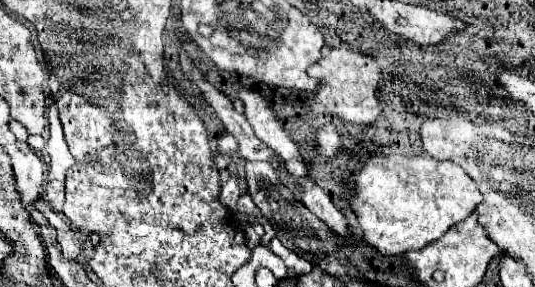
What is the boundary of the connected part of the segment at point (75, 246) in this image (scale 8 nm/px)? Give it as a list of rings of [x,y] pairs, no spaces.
[[[39,198],[33,202],[33,206],[49,220],[49,224],[57,230],[57,242],[61,246],[61,256],[63,260],[77,260],[81,256],[81,242],[77,238],[77,234],[71,228],[71,222],[61,218],[57,212],[53,212],[51,208],[47,208],[45,200]]]

